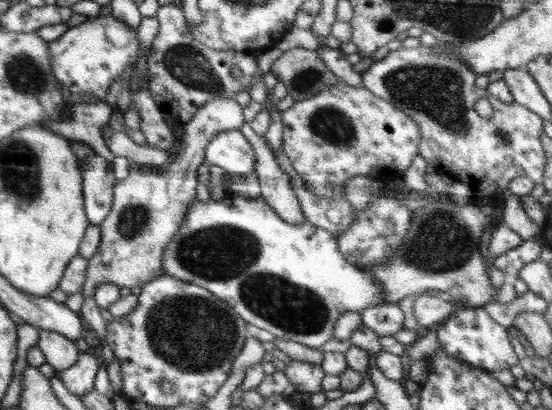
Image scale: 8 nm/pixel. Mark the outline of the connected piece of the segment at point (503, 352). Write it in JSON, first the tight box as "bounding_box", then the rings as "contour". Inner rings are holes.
{"bounding_box":[434,307,519,371],"contour":[[[460,307],[455,314],[434,329],[441,348],[447,355],[485,371],[511,369],[519,363],[506,329],[496,323],[485,309]]]}

